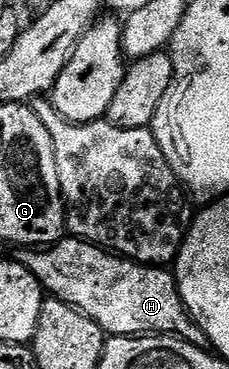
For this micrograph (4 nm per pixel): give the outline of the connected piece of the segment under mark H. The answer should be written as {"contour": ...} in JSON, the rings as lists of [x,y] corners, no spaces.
{"contour":[[[64,238],[50,246],[38,250],[23,250],[17,259],[25,265],[37,278],[44,293],[50,294],[56,300],[72,304],[79,312],[84,312],[97,326],[103,328],[107,336],[146,336],[148,334],[170,334],[188,340],[198,348],[211,348],[209,338],[199,325],[194,323],[183,306],[179,297],[179,285],[175,283],[174,275],[166,267],[150,264],[137,264],[134,260],[126,259],[118,254],[112,254],[108,249],[98,244],[88,244],[85,240]]]}

